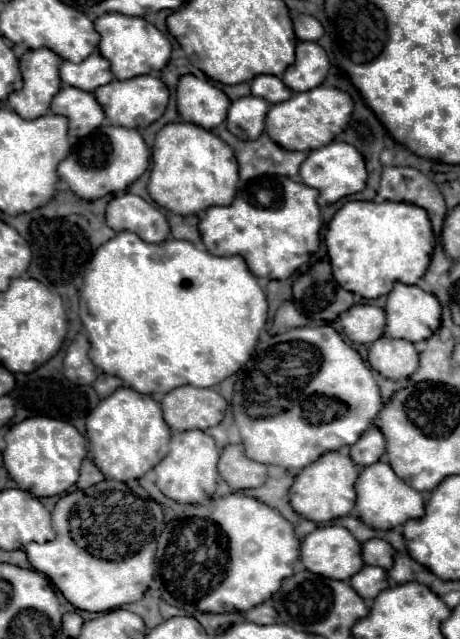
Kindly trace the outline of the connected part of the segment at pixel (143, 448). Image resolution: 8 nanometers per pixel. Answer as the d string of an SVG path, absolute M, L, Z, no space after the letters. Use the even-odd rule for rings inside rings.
M118 388L114 394L108 398L100 400L96 410L86 416L86 434L85 438L88 446L88 458L94 460L94 464L100 468L100 472L106 478L114 478L122 482L130 482L134 478L139 481L143 477L149 477L154 474L156 464L166 456L168 452L168 442L170 442L170 428L162 418L160 404L152 400L150 396L144 396L132 388Z

